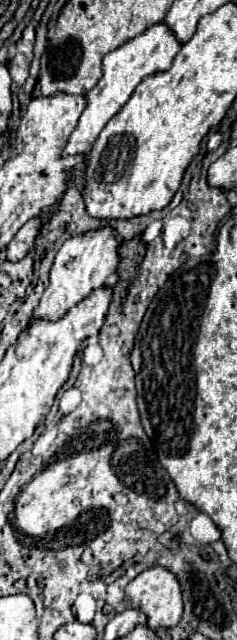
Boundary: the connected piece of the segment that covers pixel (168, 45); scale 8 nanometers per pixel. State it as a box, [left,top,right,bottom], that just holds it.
[63,23,181,155]

